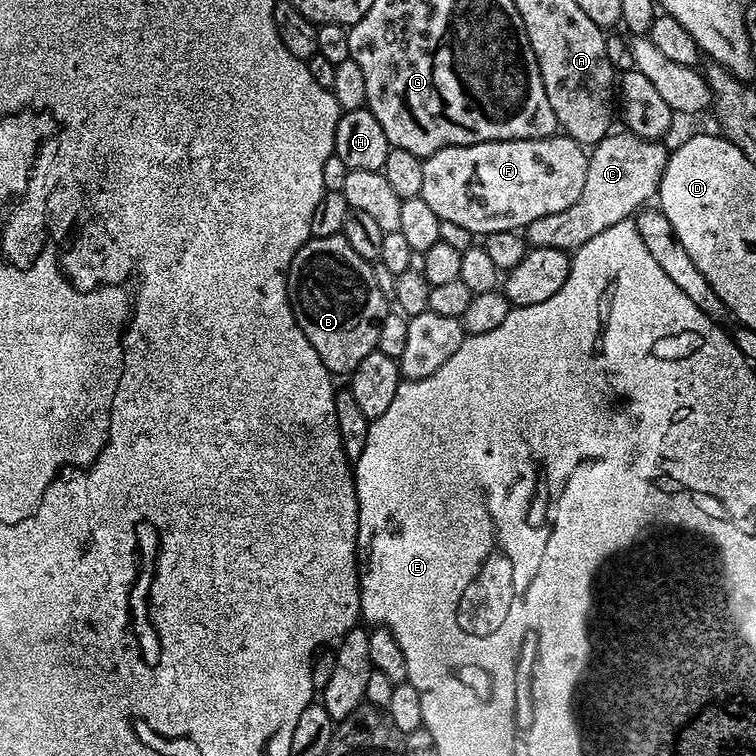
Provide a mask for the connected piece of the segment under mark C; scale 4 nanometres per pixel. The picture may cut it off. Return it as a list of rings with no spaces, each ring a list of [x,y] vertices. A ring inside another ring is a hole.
[[[621,130],[609,131],[608,135],[603,136],[596,145],[588,152],[588,169],[586,170],[586,182],[582,186],[582,194],[578,194],[578,202],[566,210],[558,210],[558,214],[550,214],[530,222],[522,229],[522,236],[531,247],[534,248],[553,248],[572,254],[577,248],[581,248],[594,234],[602,234],[610,226],[618,222],[629,219],[638,209],[649,203],[648,200],[657,195],[662,174],[666,170],[670,152],[666,147],[663,148],[659,139],[644,139],[634,133]]]

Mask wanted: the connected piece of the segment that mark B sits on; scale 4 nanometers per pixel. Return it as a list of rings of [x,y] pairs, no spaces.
[[[342,234],[309,238],[292,259],[288,272],[288,301],[292,303],[292,313],[302,334],[306,334],[310,346],[318,350],[318,358],[322,358],[322,362],[333,374],[351,374],[362,362],[362,358],[366,358],[366,354],[377,351],[378,330],[390,311],[390,300],[378,288],[372,267],[369,261],[363,260],[348,245]]]

